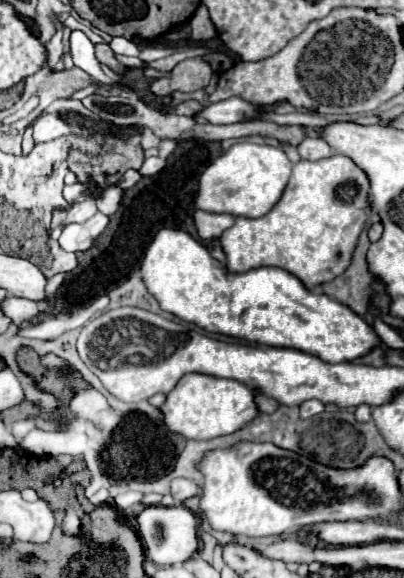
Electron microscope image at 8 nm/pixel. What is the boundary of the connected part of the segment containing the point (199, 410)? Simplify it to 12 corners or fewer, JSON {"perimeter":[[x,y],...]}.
{"perimeter":[[188,373],[160,407],[194,441],[236,433],[260,413],[250,387]]}

